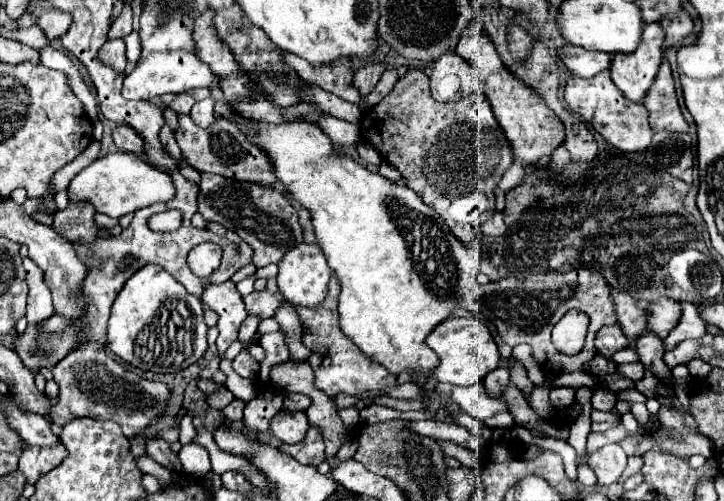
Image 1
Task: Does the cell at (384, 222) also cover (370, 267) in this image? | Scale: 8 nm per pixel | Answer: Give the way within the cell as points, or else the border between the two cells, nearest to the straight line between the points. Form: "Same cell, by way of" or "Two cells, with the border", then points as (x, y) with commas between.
Same cell, by way of (382, 245)

